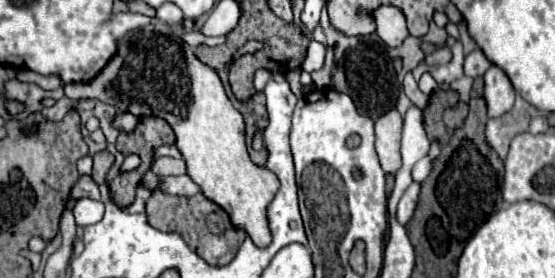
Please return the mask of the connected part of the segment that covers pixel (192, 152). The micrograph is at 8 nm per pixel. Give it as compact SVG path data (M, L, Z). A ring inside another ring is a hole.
M137 29L125 37L165 39L165 43L159 45L159 63L157 55L147 49L149 45L143 45L143 39L123 39L119 41L117 53L93 81L67 83L65 95L71 99L97 99L113 105L121 113L133 113L135 117L157 115L165 119L175 131L175 145L185 159L187 175L201 187L203 195L221 205L229 213L231 223L245 229L255 245L269 245L271 231L267 229L267 205L279 189L279 179L275 173L249 159L243 115L225 95L217 71L201 63L193 49L173 33L163 35Z

